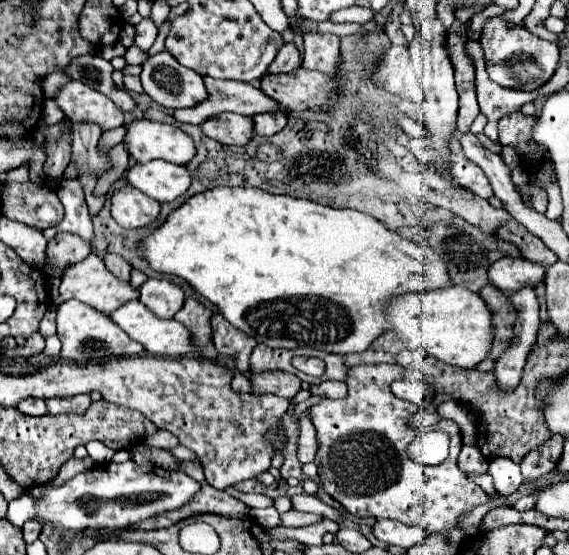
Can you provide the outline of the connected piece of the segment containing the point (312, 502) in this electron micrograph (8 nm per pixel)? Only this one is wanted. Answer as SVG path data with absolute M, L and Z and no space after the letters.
M302 493L302 495L294 495L292 497L292 507L296 509L296 511L306 511L306 513L316 513L316 515L322 515L322 517L326 517L326 519L340 519L340 513L336 511L336 509L332 509L330 505L326 505L326 503L322 503L318 497L314 497L314 495L306 495L306 493Z

